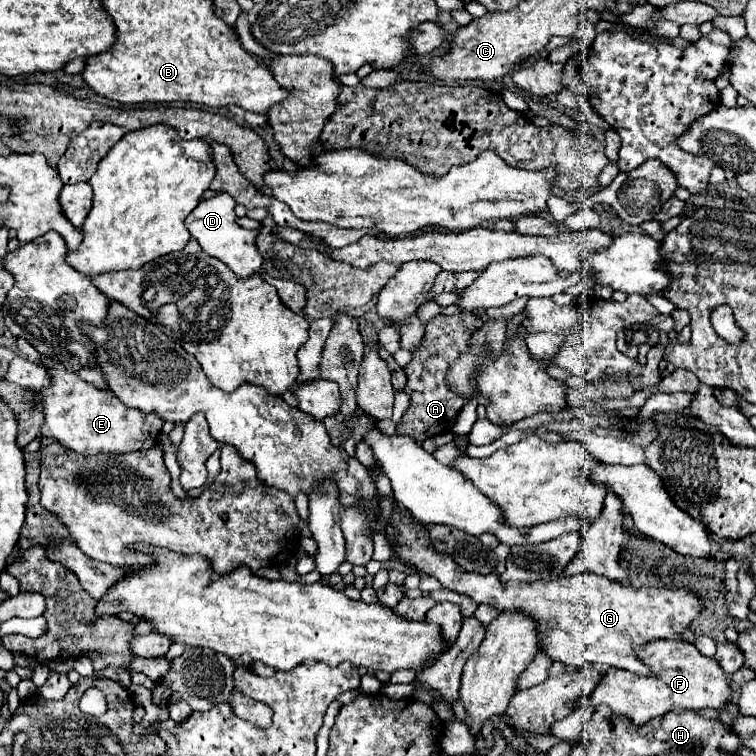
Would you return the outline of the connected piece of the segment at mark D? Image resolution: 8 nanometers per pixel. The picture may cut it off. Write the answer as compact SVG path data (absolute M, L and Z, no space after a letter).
M219 193L207 201L201 201L191 211L191 215L185 219L185 227L191 233L191 237L199 241L201 249L207 255L223 261L239 279L247 279L247 277L259 273L261 265L263 265L263 257L255 247L255 239L259 233L239 227L235 223L237 215L233 209L235 209L235 199L231 199L231 195L227 195L227 193Z

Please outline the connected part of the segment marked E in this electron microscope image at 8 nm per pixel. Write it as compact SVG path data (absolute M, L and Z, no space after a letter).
M41 355L41 363L51 375L51 383L41 391L35 391L45 415L45 423L41 427L43 437L55 437L61 445L81 455L127 453L147 449L157 443L161 427L165 423L159 415L125 407L123 403L119 403L119 399L115 399L115 395L111 395L111 391L97 389L55 359Z

